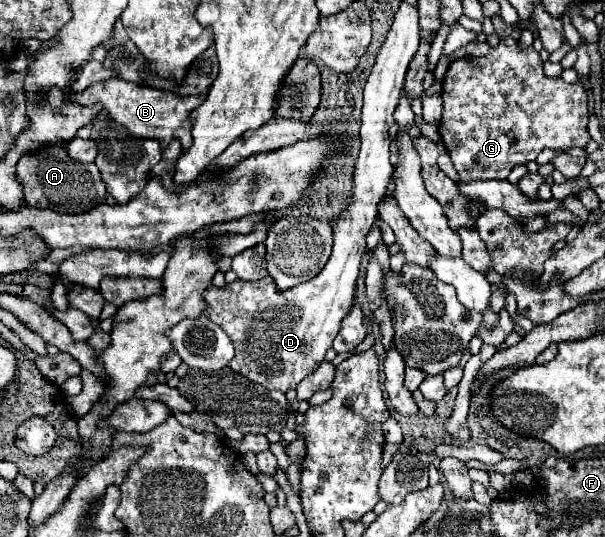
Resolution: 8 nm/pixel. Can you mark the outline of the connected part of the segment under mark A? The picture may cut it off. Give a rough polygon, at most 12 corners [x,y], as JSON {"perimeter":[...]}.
{"perimeter":[[65,145],[19,161],[25,205],[85,213],[107,197]]}

